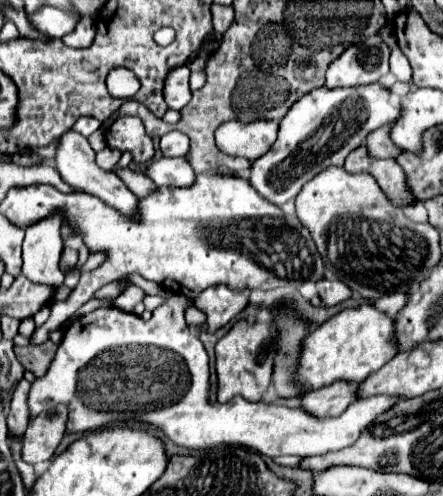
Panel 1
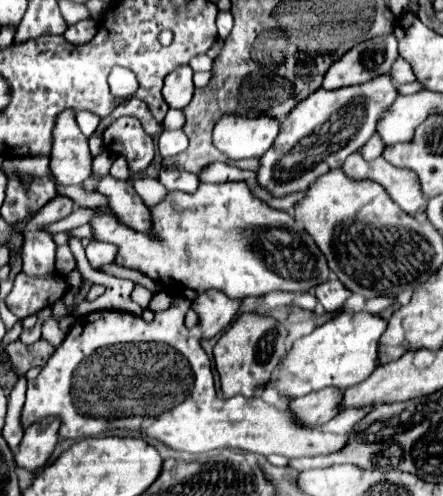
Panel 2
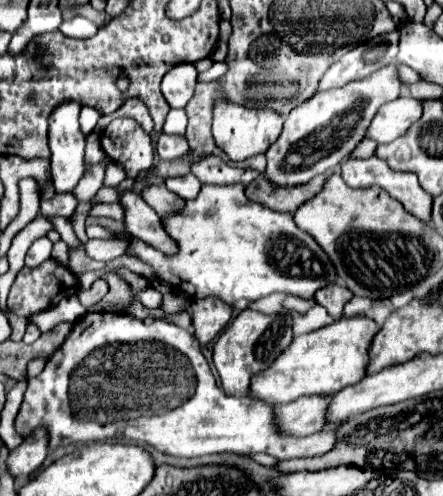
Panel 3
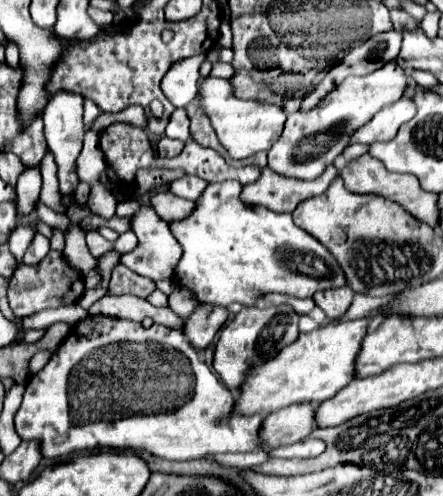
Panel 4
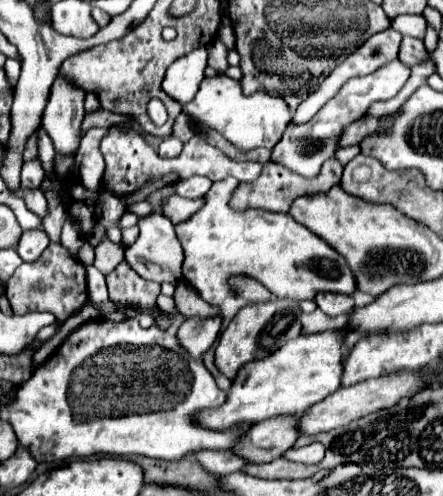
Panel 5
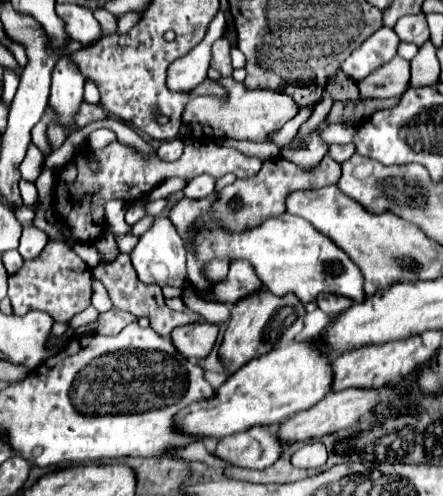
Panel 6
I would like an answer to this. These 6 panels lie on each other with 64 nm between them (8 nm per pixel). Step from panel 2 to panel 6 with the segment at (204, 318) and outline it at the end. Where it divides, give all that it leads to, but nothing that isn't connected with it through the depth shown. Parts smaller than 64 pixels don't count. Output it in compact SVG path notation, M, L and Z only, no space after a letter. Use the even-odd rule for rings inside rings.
M202 322L202 324L188 324L188 326L178 326L170 338L176 350L184 358L196 358L202 360L210 354L214 342L218 336L218 326Z

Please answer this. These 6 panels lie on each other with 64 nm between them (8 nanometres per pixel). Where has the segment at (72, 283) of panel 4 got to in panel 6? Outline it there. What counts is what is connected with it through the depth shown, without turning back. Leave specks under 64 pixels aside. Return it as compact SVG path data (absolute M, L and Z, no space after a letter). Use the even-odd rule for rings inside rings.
M50 240L36 260L26 260L22 268L8 280L8 298L14 314L22 316L28 310L44 310L54 322L68 322L72 316L92 304L94 280L86 262L64 242Z

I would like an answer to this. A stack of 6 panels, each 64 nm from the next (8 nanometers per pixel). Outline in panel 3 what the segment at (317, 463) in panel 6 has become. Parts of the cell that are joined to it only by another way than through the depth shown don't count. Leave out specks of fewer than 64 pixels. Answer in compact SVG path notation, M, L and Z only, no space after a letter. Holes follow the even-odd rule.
M86 312L76 324L72 332L64 340L64 344L48 358L44 370L28 380L28 390L24 394L24 402L16 416L16 432L26 438L36 428L44 428L48 434L50 448L68 446L74 442L90 442L90 440L106 440L106 438L132 438L132 442L148 444L162 454L178 456L178 458L194 458L206 454L252 454L266 452L276 460L288 458L308 458L322 456L332 450L332 436L336 426L326 426L314 436L282 436L274 428L274 408L268 404L260 404L258 400L236 398L226 394L214 380L212 370L202 356L202 350L196 338L178 326L172 326L164 320L154 320L150 326L144 322L126 316L126 314L110 314L110 312Z

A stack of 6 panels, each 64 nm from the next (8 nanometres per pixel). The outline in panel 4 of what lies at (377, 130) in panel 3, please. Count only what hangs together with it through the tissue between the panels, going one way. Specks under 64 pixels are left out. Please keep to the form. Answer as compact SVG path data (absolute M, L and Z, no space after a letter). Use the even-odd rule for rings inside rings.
M402 98L402 100L382 108L368 124L358 128L350 136L350 144L356 144L356 142L370 144L370 142L376 142L376 140L390 140L392 136L396 136L400 124L404 124L412 116L414 116L412 100Z

